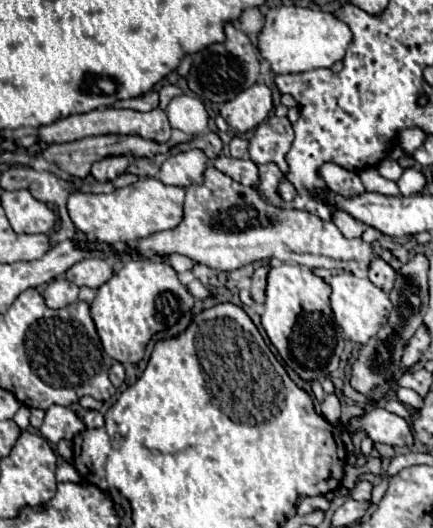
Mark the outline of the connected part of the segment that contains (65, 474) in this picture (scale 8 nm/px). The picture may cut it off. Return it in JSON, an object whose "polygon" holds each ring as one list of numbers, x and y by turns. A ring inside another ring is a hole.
{"polygon":[[70,463,58,465,58,469,56,469,56,479,58,479,58,481,74,481,74,483,80,483,80,481,82,481,80,473,78,473]]}

